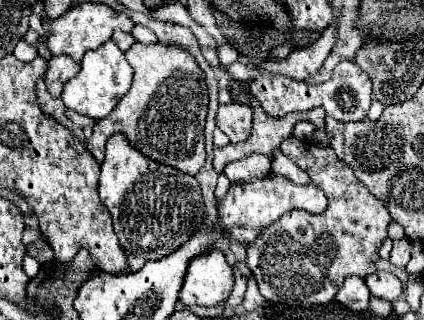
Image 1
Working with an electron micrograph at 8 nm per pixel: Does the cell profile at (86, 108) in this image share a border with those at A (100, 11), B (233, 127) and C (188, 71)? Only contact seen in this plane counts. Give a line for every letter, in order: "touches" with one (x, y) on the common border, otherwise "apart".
A: touches (94, 48)
B: apart
C: touches (127, 92)

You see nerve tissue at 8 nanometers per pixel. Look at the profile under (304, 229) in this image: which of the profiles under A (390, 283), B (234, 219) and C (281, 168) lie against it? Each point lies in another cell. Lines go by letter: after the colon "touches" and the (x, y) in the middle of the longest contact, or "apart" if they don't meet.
A: touches (371, 273)
B: touches (312, 211)
C: touches (296, 165)

